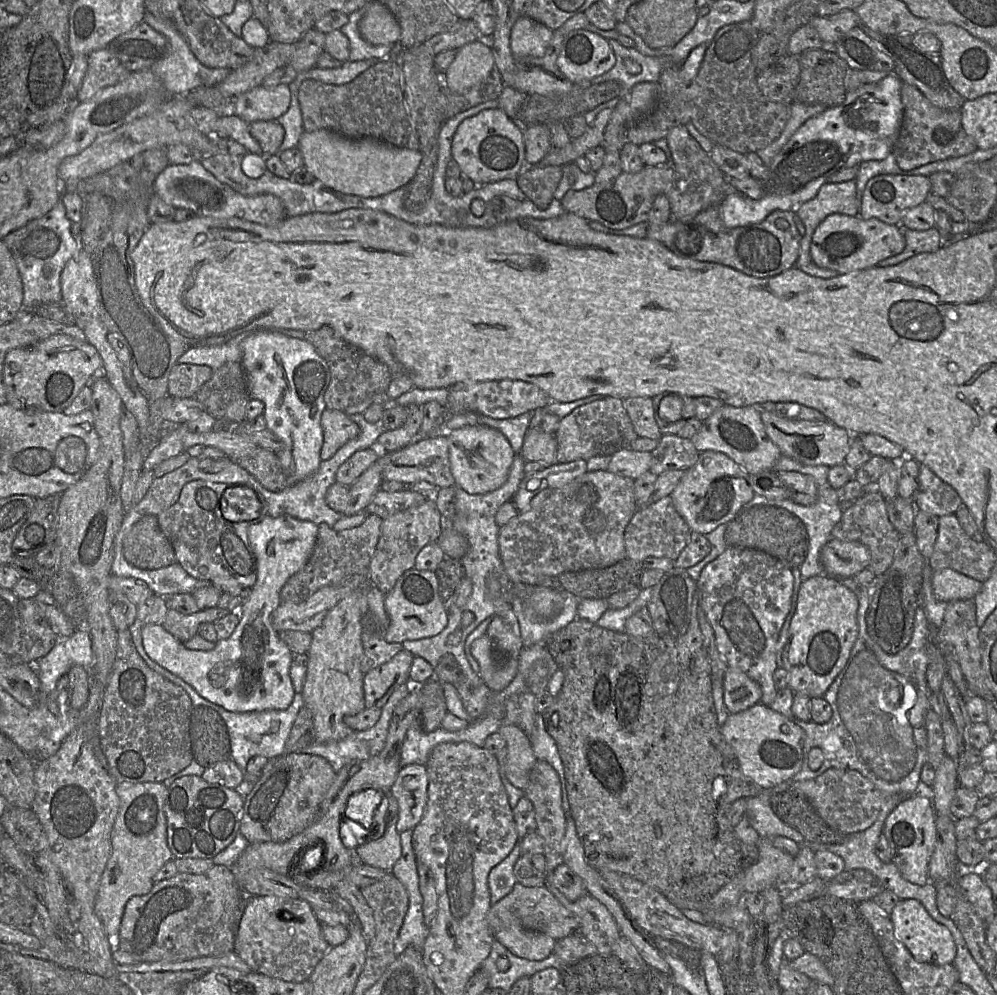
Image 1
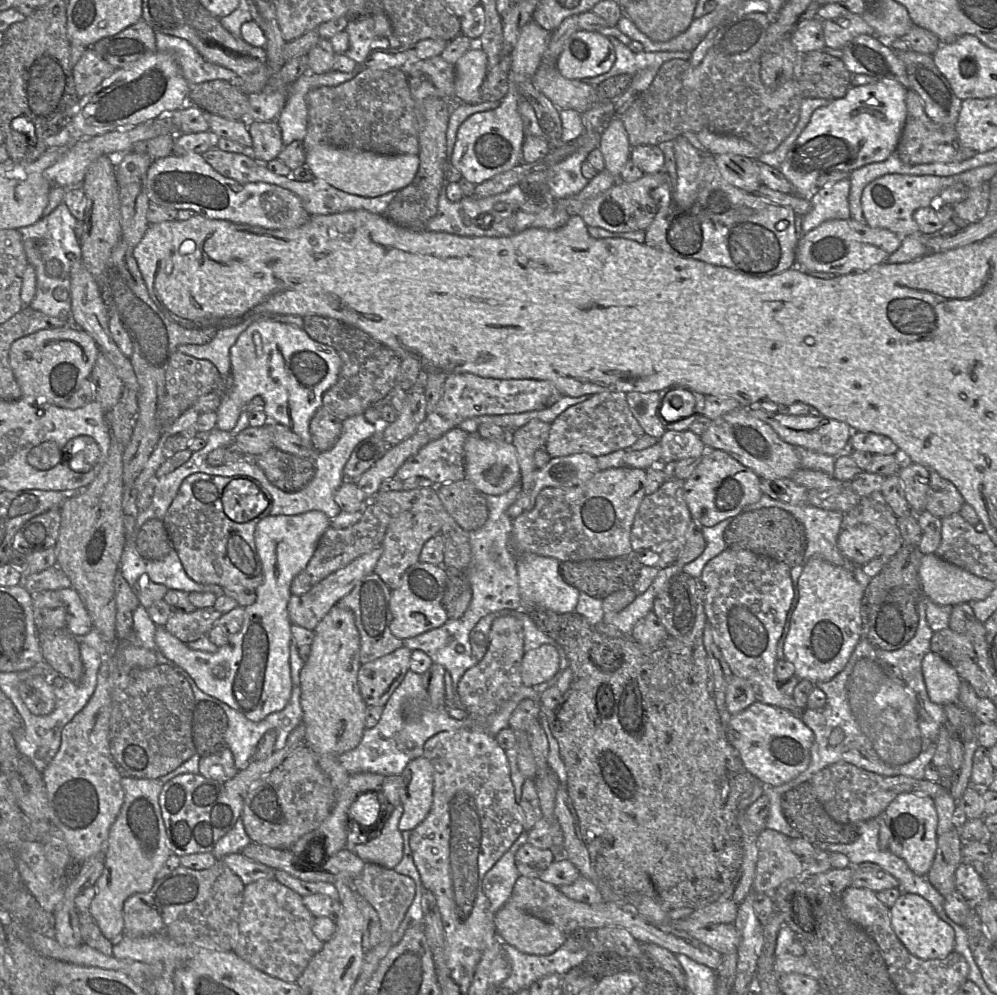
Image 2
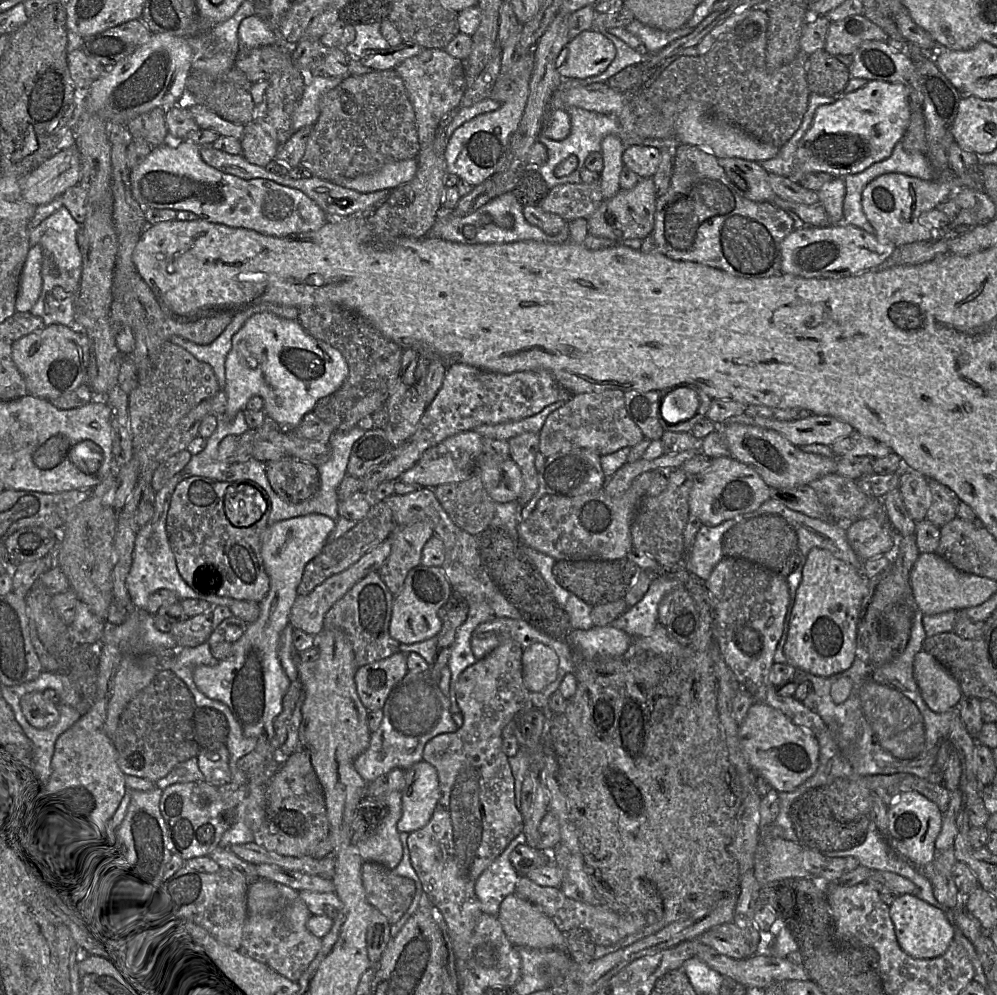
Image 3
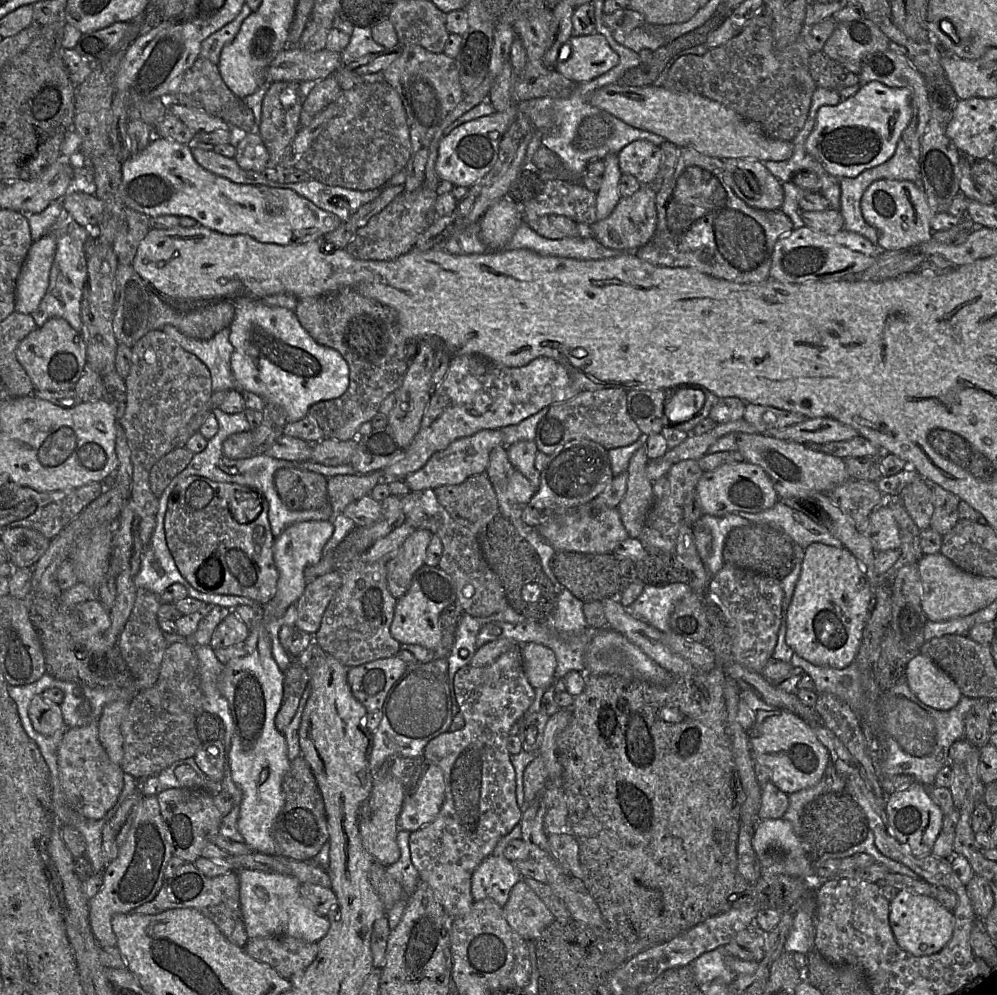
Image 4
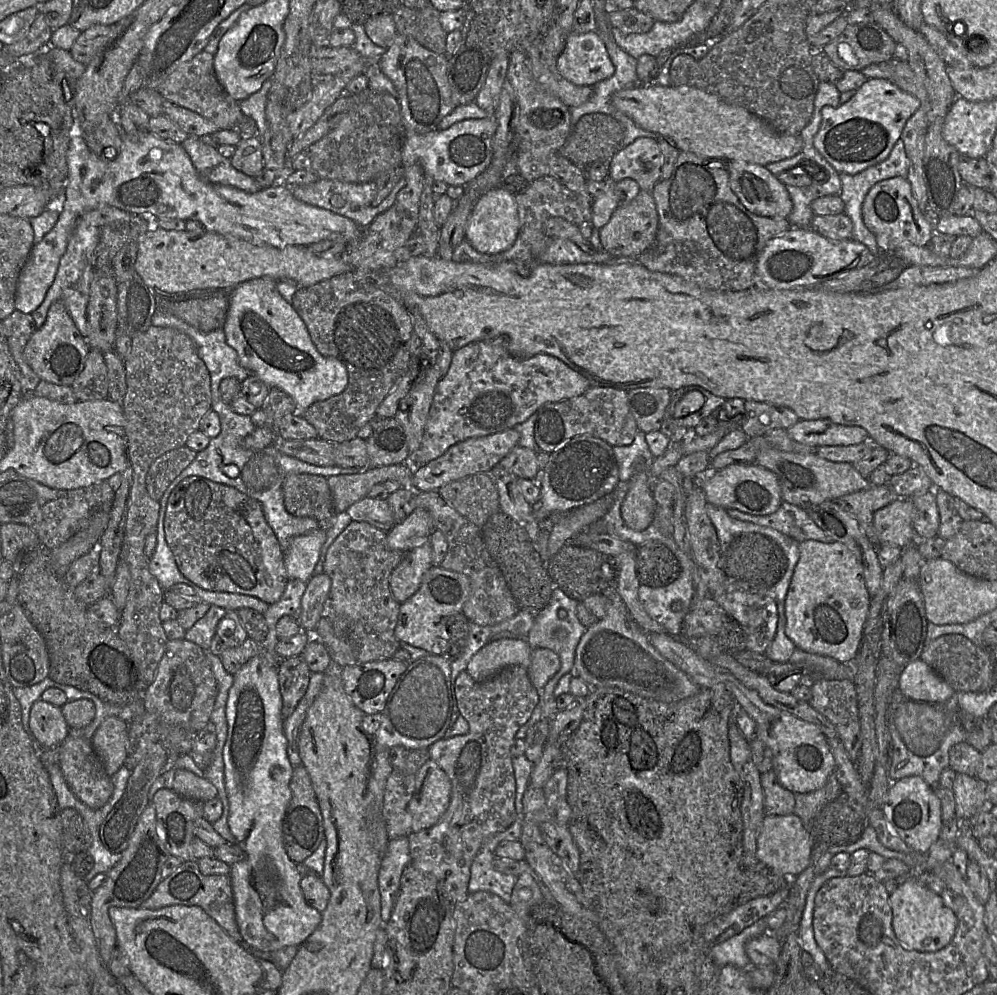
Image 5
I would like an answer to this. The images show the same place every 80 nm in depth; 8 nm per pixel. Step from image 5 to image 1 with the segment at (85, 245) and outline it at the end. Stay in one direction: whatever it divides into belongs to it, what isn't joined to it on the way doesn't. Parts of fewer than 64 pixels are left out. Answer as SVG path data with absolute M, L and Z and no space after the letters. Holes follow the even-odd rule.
M59 179L60 200L44 216L29 221L10 232L2 240L9 248L22 281L22 311L32 311L42 303L62 303L60 276L67 261L78 251L79 239L72 234L72 222L66 216L61 202L66 192L65 184Z

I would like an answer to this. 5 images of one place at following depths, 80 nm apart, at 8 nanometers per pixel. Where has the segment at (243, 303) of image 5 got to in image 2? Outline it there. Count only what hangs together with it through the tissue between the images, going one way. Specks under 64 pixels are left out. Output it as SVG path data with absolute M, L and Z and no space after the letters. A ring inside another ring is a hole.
M260 317L239 335L230 348L230 363L228 388L215 411L216 427L223 431L231 430L236 425L240 413L245 410L247 403L259 396L264 400L264 412L269 423L290 428L301 438L305 446L311 446L310 420L316 410L322 407L322 396L335 384L340 371L341 359L337 352L328 345L312 340L303 328Z

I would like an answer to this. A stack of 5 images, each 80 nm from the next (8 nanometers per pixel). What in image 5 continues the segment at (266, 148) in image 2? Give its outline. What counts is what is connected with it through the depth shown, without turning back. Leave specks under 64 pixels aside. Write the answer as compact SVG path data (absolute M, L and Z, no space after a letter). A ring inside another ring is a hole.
M258 135L242 138L230 158L238 171L255 178L264 169L261 138Z

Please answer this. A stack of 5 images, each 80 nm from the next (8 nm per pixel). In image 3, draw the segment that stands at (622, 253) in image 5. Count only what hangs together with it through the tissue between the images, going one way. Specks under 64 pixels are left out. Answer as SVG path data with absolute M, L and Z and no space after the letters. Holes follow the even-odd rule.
M653 177L642 178L633 188L620 189L613 197L603 199L598 208L587 218L588 232L613 241L643 240L653 230L657 199Z

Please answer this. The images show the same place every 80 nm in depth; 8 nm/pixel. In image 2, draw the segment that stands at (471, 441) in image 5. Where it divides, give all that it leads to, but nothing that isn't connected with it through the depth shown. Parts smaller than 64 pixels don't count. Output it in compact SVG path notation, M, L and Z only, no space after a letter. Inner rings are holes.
M459 427L449 430L405 461L394 478L401 481L424 478L433 486L464 479L464 443L468 436Z

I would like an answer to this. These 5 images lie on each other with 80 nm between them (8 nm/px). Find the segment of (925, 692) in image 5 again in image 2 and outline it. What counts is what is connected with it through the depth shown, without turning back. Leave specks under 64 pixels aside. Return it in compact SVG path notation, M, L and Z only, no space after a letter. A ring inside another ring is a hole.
M929 651L922 660L922 674L933 703L958 703L961 678L949 663Z

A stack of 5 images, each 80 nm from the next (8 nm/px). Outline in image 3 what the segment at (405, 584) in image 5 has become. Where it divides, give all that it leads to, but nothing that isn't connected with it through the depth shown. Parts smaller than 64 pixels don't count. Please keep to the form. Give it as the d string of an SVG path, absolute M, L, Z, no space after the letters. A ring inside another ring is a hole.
M427 521L397 526L390 534L390 554L377 572L394 597L400 593L408 572L420 565L422 549L433 535Z

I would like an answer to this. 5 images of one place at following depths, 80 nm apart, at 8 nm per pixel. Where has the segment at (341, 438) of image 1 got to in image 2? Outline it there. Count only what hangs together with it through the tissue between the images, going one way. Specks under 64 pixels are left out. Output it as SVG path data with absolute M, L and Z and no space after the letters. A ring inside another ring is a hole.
M323 407L317 409L309 424L312 447L316 452L329 450L340 437L341 431L342 421Z

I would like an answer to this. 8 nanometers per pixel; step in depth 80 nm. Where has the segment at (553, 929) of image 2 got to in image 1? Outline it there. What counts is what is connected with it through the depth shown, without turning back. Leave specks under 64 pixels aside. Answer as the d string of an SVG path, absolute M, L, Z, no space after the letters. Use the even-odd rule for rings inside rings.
M522 927L503 929L494 935L514 955L534 961L543 960L552 954L557 942L548 935Z

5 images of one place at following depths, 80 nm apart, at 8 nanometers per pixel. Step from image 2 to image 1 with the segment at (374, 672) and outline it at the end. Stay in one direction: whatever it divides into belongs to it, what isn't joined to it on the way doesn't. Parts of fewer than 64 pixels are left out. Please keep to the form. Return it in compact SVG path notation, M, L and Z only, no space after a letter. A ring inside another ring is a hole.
M404 648L389 661L363 675L365 707L382 708L391 694L409 680L414 655Z

